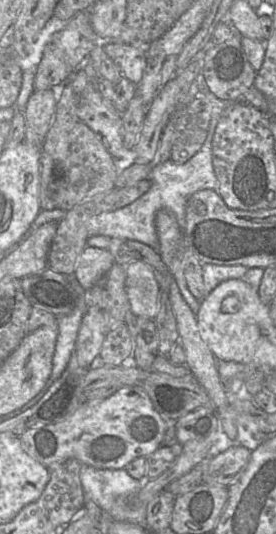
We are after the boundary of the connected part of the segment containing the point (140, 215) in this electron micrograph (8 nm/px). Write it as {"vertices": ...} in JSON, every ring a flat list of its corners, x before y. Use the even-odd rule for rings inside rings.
{"vertices":[[199,74,196,79,198,94,204,95,210,104,210,120,206,139,198,152,184,163,175,163,172,160,152,167,149,179,152,181,150,189,133,203,109,212,102,212,89,219,87,224,87,246,108,249,111,238,126,238,142,242,158,249,158,237,154,224,157,211,170,210,183,231,186,226,186,204,188,198,202,189,218,191,219,182,212,164,212,138,222,112,232,101,223,100,214,95,205,83,204,77]]}

